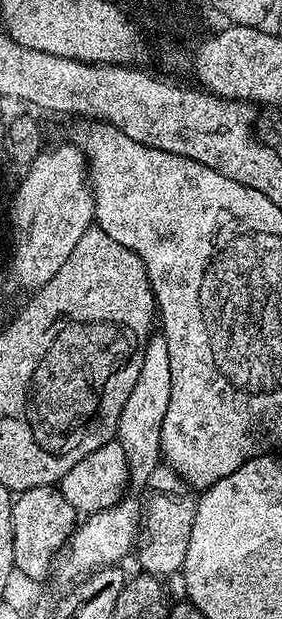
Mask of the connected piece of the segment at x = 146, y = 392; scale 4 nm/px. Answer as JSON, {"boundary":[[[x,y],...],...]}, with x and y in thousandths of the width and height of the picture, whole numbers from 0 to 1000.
{"boundary":[[[546,540],[507,572],[507,593],[493,598],[493,612],[479,616],[479,630],[450,641],[436,669],[422,669],[408,709],[436,721],[450,733],[457,772],[475,784],[507,785],[535,772],[535,759],[574,748],[571,696],[578,674],[592,669],[592,649],[606,649],[606,572],[592,572],[592,553],[582,541]]]}

